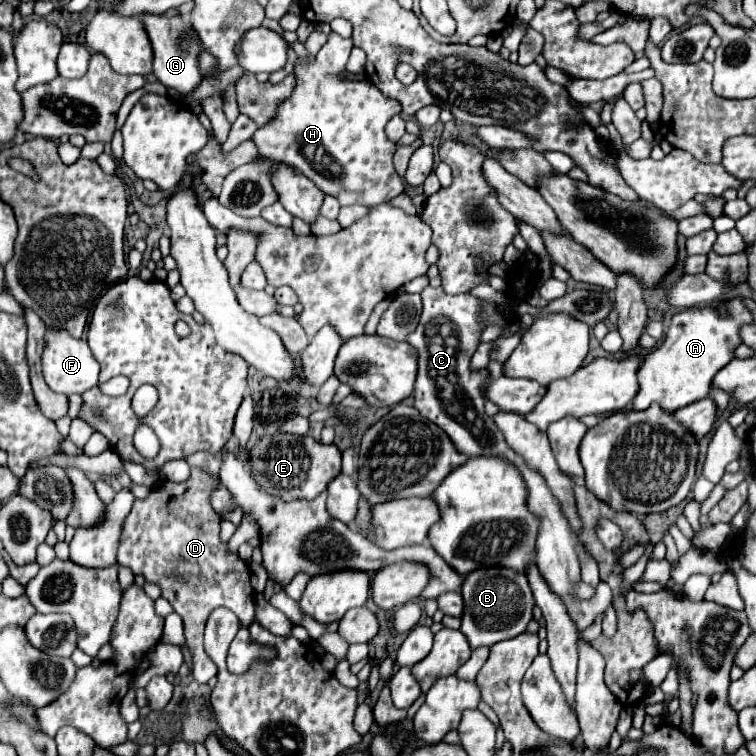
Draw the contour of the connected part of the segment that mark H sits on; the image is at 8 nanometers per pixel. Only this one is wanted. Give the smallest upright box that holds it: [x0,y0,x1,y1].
[253,33,405,205]

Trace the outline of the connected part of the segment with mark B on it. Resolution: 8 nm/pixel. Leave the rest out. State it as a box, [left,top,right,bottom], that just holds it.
[461,567,533,649]

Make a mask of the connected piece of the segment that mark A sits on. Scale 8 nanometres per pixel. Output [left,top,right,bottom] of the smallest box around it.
[633,297,753,413]

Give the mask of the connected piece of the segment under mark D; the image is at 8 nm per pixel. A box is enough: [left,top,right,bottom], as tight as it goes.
[119,469,255,683]

